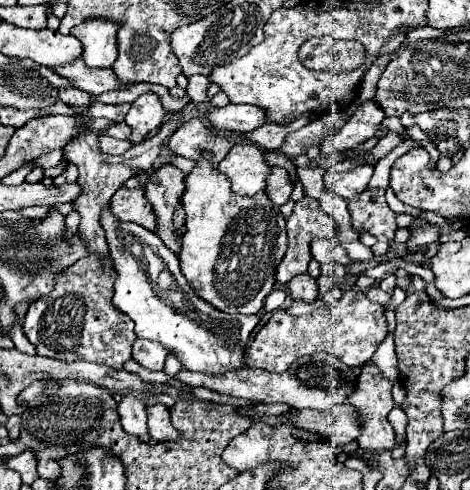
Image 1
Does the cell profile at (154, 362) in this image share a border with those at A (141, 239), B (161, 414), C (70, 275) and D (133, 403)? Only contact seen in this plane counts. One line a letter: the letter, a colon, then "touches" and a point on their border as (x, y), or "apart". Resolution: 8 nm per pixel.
A: touches (156, 342)
B: apart
C: touches (132, 347)
D: apart

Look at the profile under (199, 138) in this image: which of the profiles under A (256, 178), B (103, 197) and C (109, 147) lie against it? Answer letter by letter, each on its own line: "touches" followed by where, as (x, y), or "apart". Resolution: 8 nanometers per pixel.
A: touches (228, 151)
B: touches (174, 132)
C: apart

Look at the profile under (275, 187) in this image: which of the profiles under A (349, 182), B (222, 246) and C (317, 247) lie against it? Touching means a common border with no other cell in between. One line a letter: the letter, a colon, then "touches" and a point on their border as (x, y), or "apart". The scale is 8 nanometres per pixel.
A: apart
B: touches (271, 200)
C: apart

